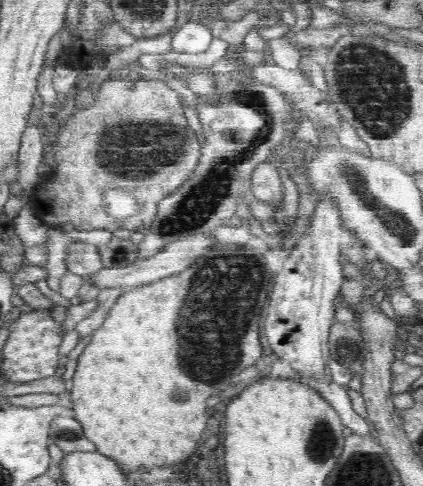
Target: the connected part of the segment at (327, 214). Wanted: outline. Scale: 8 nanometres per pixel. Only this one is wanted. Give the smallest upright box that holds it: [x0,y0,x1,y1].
[265,196,373,435]

